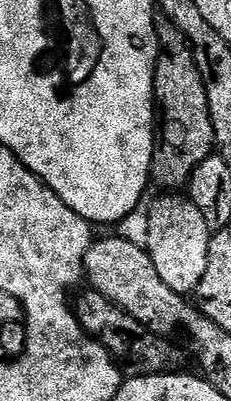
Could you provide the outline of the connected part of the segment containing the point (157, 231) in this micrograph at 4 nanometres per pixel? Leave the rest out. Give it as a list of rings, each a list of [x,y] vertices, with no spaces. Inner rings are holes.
[[[163,192],[153,202],[148,203],[148,244],[146,250],[155,264],[155,270],[162,277],[163,282],[175,292],[190,295],[196,291],[207,270],[207,256],[210,250],[210,240],[213,232],[210,230],[203,214],[192,202],[192,199],[175,192]]]

